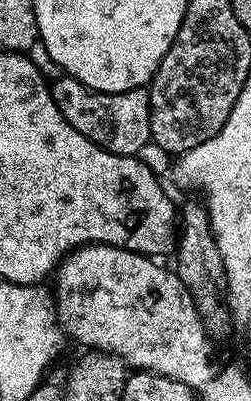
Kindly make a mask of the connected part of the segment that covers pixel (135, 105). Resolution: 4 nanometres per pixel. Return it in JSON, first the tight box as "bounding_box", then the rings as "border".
{"bounding_box":[52,75,151,157],"border":[[[62,75],[52,82],[55,107],[91,143],[120,157],[137,157],[140,149],[151,141],[151,103],[148,88],[132,89],[126,93],[104,93],[88,89],[75,78]]]}

